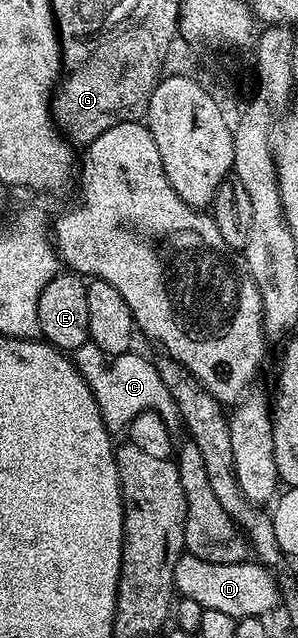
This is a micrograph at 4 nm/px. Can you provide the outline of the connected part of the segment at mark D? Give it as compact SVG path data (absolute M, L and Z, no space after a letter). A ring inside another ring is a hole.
M185 552L177 560L173 580L179 598L197 600L203 610L225 612L225 616L233 616L237 620L267 616L270 610L278 611L281 606L276 575L255 560L213 564Z

